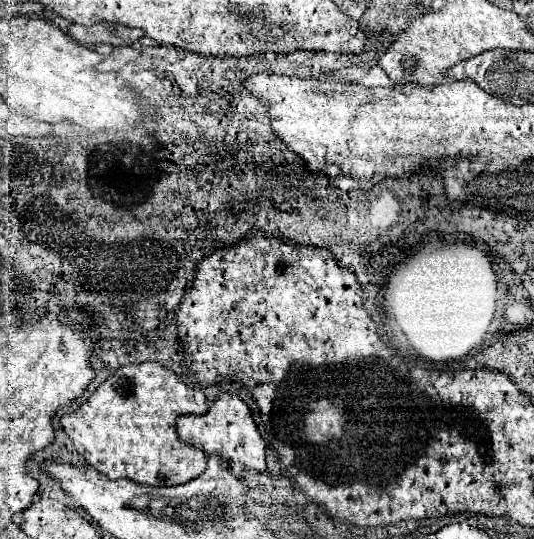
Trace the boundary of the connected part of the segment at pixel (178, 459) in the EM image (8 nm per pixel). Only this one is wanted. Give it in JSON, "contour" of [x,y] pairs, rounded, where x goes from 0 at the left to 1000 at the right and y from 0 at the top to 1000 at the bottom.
{"contour":[[[296,670],[236,677],[221,685],[184,725],[142,763],[116,770],[112,788],[131,807],[142,837],[184,874],[206,889],[243,889],[262,900],[341,900],[371,885],[386,870],[386,840],[363,826],[348,826],[330,807],[330,774],[341,766],[386,766],[390,744],[375,722],[348,714],[326,688]]]}

